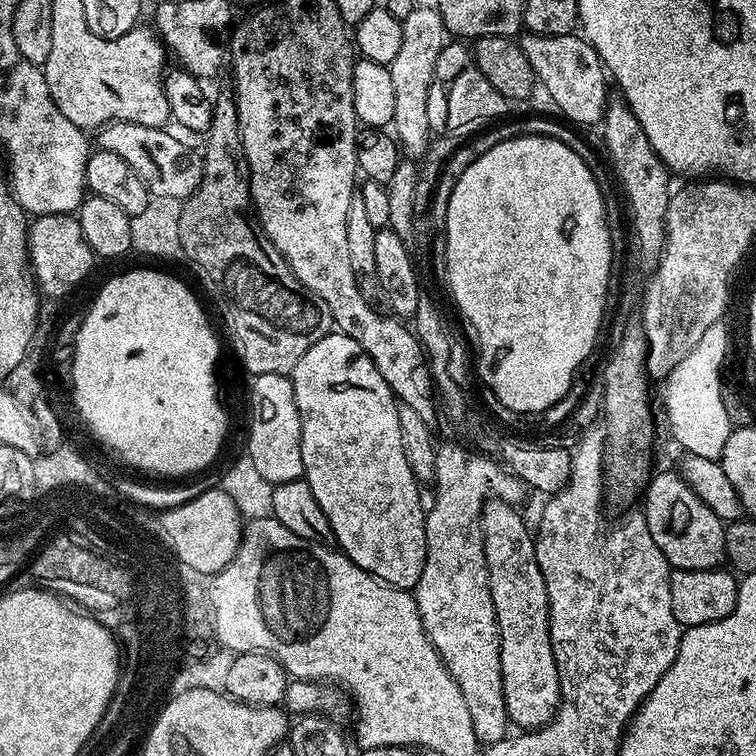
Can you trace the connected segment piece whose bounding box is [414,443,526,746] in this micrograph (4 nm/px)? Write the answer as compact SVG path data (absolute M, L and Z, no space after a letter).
M441 443L436 450L436 479L434 487L436 487L436 501L430 504L424 517L424 525L426 526L426 566L422 570L422 578L415 586L414 595L416 605L420 611L422 618L422 626L424 633L430 638L430 642L438 650L438 654L442 658L442 662L450 670L450 674L454 678L454 682L458 682L458 690L462 690L462 698L466 698L466 707L470 709L470 722L474 722L474 734L480 739L481 745L487 746L505 739L509 735L510 721L508 711L506 710L506 698L502 690L502 662L500 661L500 635L498 634L498 622L495 616L494 601L491 597L491 586L488 581L486 554L484 553L483 528L480 525L481 516L485 501L489 497L504 500L513 506L519 505L519 500L526 495L526 489L515 476L509 474L495 459L487 460L484 456L479 456L476 452L467 452L460 444L443 444Z

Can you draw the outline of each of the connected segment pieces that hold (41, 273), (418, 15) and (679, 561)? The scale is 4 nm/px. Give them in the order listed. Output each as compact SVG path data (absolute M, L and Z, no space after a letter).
M46 214L31 221L28 230L28 262L36 278L37 289L45 296L63 298L75 284L80 284L92 268L94 254L82 238L82 226L72 214Z
M416 8L402 20L404 26L404 45L398 50L398 58L390 66L390 78L394 78L394 118L391 127L402 149L408 158L419 158L428 148L428 139L434 133L430 126L430 88L434 82L436 63L442 50L450 42L450 33L442 18L439 8Z
M657 471L649 479L647 488L642 492L643 500L645 499L642 511L646 518L646 526L650 526L650 534L654 537L658 550L662 550L662 554L668 559L673 569L710 570L721 567L726 560L724 554L725 521L720 520L718 514L714 514L714 510L710 510L710 506L706 506L706 502L698 498L698 494L694 494L694 490L690 490L690 486L679 471L659 472Z

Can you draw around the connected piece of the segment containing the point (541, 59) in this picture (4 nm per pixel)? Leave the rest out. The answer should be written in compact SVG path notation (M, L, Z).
M524 34L519 37L518 43L521 50L526 54L526 58L530 58L530 66L534 70L539 87L548 91L549 98L556 103L557 110L561 112L559 115L565 121L571 122L576 126L581 126L580 124L599 125L603 121L604 109L607 108L610 99L610 93L608 93L610 80L606 75L606 69L604 63L600 60L600 55L596 53L589 40L584 39L583 35L580 34L571 36Z

